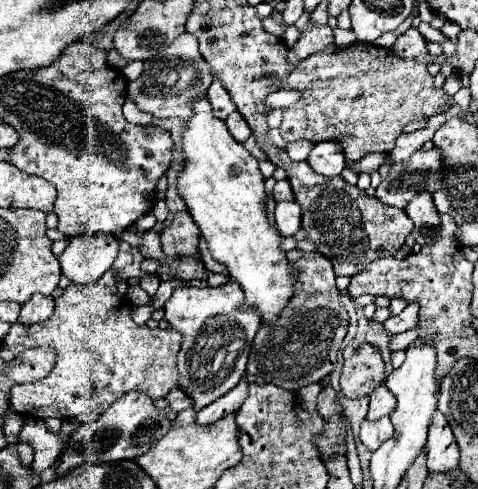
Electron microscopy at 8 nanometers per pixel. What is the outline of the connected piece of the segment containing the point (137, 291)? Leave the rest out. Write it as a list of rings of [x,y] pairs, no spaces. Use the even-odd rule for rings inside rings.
[[[138,285],[128,287],[126,297],[130,299],[130,303],[132,303],[132,305],[148,305],[148,303],[150,303],[150,297],[148,297],[148,295],[146,295],[146,291],[142,291]]]

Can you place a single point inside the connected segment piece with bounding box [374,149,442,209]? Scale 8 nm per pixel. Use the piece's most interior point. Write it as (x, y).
(421, 172)

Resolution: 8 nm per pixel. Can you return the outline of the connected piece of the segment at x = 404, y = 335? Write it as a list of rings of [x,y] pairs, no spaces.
[[[417,328],[396,334],[390,342],[389,349],[391,353],[394,351],[406,350],[410,343],[414,342],[418,337],[419,332]]]

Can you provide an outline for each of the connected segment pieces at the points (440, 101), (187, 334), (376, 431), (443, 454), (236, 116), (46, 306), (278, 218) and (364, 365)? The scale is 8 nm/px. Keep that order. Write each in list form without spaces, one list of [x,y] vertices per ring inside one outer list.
[[[354,43],[350,47],[330,45],[328,49],[304,59],[288,77],[286,87],[300,89],[304,97],[298,103],[284,108],[284,121],[280,125],[284,141],[294,143],[304,139],[314,143],[322,139],[338,139],[344,143],[348,167],[372,151],[390,153],[406,123],[430,119],[452,101],[450,95],[446,95],[440,87],[434,85],[434,77],[426,71],[424,63],[396,57],[392,49],[376,47],[370,43]]]
[[[230,281],[222,287],[176,287],[172,297],[168,299],[164,311],[166,319],[170,321],[170,327],[180,331],[184,337],[182,349],[178,353],[178,371],[180,371],[180,387],[194,399],[194,409],[202,409],[210,403],[214,403],[218,397],[226,395],[232,387],[238,385],[238,381],[246,373],[246,361],[250,353],[250,345],[254,341],[254,335],[260,329],[260,317],[254,311],[240,311],[238,305],[242,303],[244,293],[238,283]]]
[[[382,417],[378,421],[364,421],[360,427],[360,441],[370,451],[376,451],[392,435],[394,435],[394,427],[392,427],[392,421],[388,417]]]
[[[436,411],[428,431],[428,471],[452,471],[458,467],[460,449],[446,417]]]
[[[234,111],[234,113],[228,115],[228,119],[226,119],[226,127],[228,127],[228,131],[232,133],[232,137],[238,139],[240,143],[244,143],[244,141],[252,135],[248,123],[244,121],[244,117],[242,117],[238,111]]]
[[[32,295],[32,299],[28,303],[22,305],[22,311],[20,311],[20,323],[24,325],[32,325],[32,323],[38,323],[42,319],[48,319],[54,311],[54,299],[48,295]]]
[[[296,201],[292,203],[276,203],[276,211],[274,211],[274,221],[278,231],[284,237],[292,237],[300,231],[302,227],[302,213],[300,213],[300,205]]]
[[[352,341],[346,347],[346,361],[340,377],[344,397],[370,397],[384,383],[386,365],[380,351],[370,343]]]

